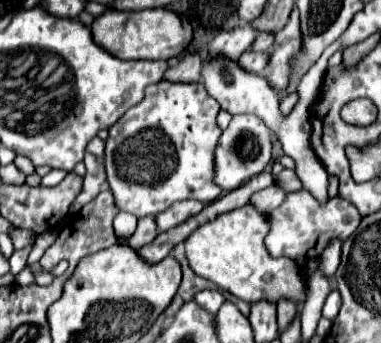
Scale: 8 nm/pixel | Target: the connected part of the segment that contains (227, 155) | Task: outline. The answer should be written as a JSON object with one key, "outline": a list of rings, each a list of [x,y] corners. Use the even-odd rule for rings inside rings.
{"outline":[[[234,116],[230,126],[222,132],[218,148],[216,148],[216,184],[224,188],[224,192],[236,190],[252,176],[260,174],[270,162],[270,128],[256,116]]]}

